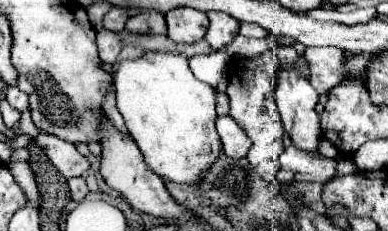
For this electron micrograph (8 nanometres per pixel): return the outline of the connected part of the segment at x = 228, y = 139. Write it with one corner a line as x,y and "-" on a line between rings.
218,117
216,129
218,129
218,135
222,139
224,155
234,157
234,159
240,159
240,157
248,155
248,149
252,147
250,137
232,117

